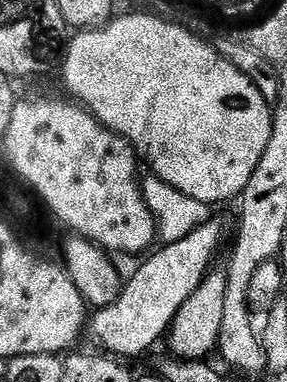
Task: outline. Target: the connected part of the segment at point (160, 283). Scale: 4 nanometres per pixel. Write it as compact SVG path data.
M208 221L196 232L184 236L184 240L163 245L163 250L155 249L145 259L147 262L135 272L134 279L123 285L119 298L110 306L99 309L94 314L95 318L93 315L88 326L89 333L94 333L95 340L103 346L101 349L107 355L122 360L138 358L148 353L161 338L163 341L167 337L174 325L176 312L180 312L184 300L200 288L211 269L210 261L222 242L222 230L216 222Z

